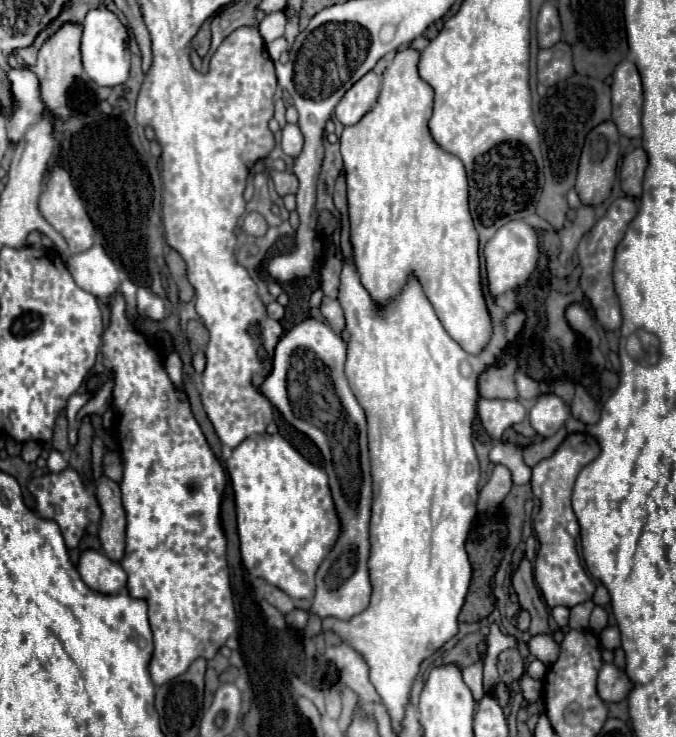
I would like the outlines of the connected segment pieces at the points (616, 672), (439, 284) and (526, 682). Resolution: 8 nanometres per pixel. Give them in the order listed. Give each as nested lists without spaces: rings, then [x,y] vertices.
[[[605,664],[599,672],[597,692],[605,702],[621,702],[633,688],[629,676],[615,664]]]
[[[399,50],[383,72],[383,86],[377,104],[355,126],[343,128],[341,134],[353,264],[359,272],[361,284],[377,306],[385,306],[389,300],[399,296],[411,276],[417,278],[447,334],[467,354],[481,354],[491,340],[493,324],[481,286],[479,236],[469,212],[467,172],[457,156],[451,156],[451,152],[435,144],[427,128],[433,108],[433,92],[419,76],[417,64],[419,50]]]
[[[525,674],[525,676],[519,680],[519,684],[521,684],[523,696],[525,696],[525,700],[527,700],[529,704],[533,704],[533,702],[537,702],[537,700],[541,698],[541,682],[539,682],[539,680],[533,680],[531,676]]]

